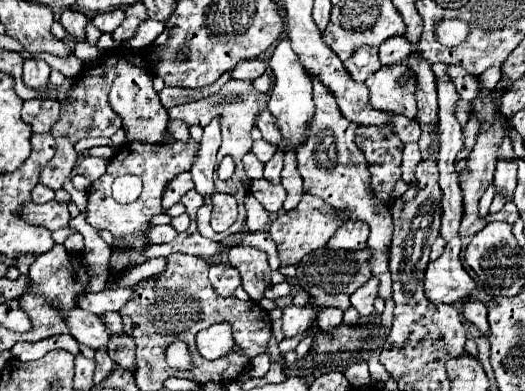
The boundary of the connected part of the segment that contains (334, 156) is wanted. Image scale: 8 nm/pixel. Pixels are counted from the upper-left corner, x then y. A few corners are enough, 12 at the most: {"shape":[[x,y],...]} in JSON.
{"shape":[[313,79],[297,151],[305,193],[371,227],[371,271],[391,297],[389,209],[377,209],[357,125]]}

